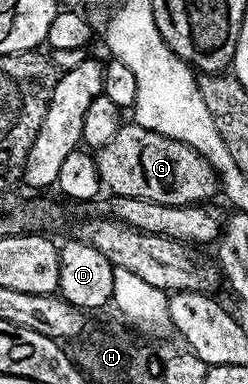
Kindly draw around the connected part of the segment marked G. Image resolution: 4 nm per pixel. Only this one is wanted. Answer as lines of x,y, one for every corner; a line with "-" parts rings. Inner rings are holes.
134,121
124,122
119,132
105,146
94,152
95,165
99,174
99,182
107,187
115,197
137,197
141,201
157,201
157,205
166,207
184,207
194,203
205,203
214,200
215,190
220,190
221,184
215,170
209,165
197,149
185,145
176,139
165,137
161,133
153,133
153,129
145,129

